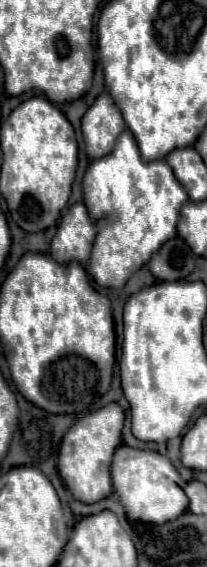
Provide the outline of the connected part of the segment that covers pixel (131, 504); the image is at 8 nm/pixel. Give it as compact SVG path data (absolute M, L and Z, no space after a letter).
M121 445L113 455L111 477L115 493L125 507L131 521L143 523L167 523L177 519L189 505L185 491L179 481L183 481L171 461L156 451L135 449Z

